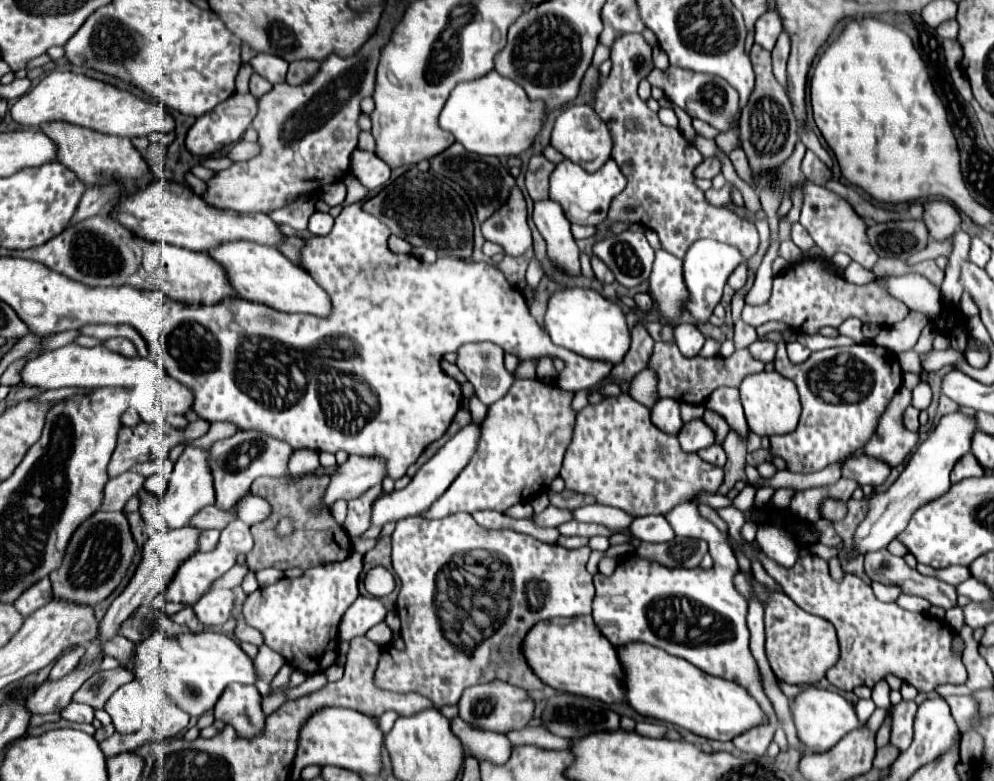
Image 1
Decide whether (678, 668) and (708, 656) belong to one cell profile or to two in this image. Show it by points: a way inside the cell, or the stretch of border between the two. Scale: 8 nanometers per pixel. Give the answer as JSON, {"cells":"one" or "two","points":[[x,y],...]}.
{"cells":"two","points":[[630,643],[641,642],[663,649],[669,655],[686,659],[696,668],[709,675],[739,683],[740,686],[746,687],[749,693]]}

